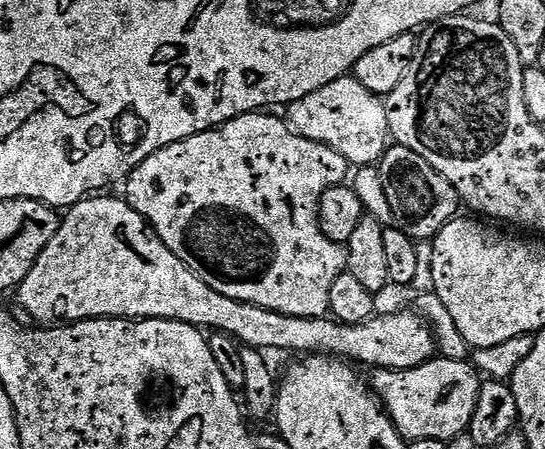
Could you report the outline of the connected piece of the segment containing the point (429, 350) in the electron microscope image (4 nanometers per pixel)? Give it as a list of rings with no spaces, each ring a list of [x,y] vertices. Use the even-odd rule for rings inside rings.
[[[87,197],[82,199],[61,216],[56,237],[52,237],[52,241],[48,241],[48,245],[40,253],[40,257],[36,257],[36,261],[32,265],[28,277],[24,277],[24,281],[16,288],[18,303],[24,310],[30,311],[31,317],[34,318],[31,320],[41,321],[43,324],[50,325],[55,321],[78,323],[81,319],[178,319],[181,323],[187,323],[199,329],[207,329],[206,327],[210,327],[209,330],[211,332],[222,332],[226,335],[230,335],[231,338],[237,339],[239,344],[252,347],[263,353],[270,353],[270,351],[302,351],[298,353],[301,353],[303,356],[320,354],[332,355],[335,357],[345,357],[347,360],[355,361],[360,365],[363,365],[362,363],[367,363],[370,369],[403,371],[404,369],[418,367],[420,364],[427,363],[428,360],[435,358],[436,344],[434,330],[430,323],[414,309],[409,309],[409,311],[398,311],[395,315],[382,315],[382,313],[378,313],[375,314],[373,319],[369,319],[367,323],[348,325],[347,323],[339,323],[338,320],[333,317],[323,317],[320,319],[292,317],[284,313],[276,313],[272,309],[264,309],[260,305],[252,305],[244,301],[236,301],[232,297],[224,297],[224,293],[216,293],[216,289],[212,289],[212,285],[205,283],[191,267],[186,267],[184,261],[180,261],[180,257],[176,257],[176,253],[172,253],[172,249],[168,249],[168,245],[164,245],[164,241],[157,235],[154,228],[147,223],[145,217],[140,213],[136,213],[136,209],[132,209],[125,198],[102,198],[106,197]]]

